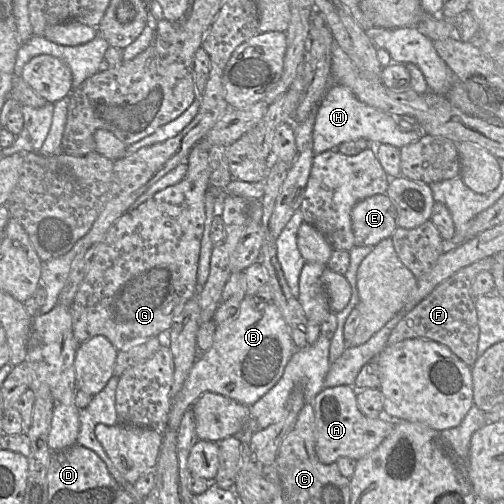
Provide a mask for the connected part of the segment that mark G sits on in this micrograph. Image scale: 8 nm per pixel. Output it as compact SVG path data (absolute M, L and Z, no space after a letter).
M205 140L197 142L187 156L185 177L179 183L156 192L135 209L125 212L109 227L97 245L70 306L72 329L79 344L94 336L104 336L116 350L128 350L139 342L157 337L161 332L168 332L185 303L192 297L198 298L197 271L206 221L206 192L211 176L209 148Z

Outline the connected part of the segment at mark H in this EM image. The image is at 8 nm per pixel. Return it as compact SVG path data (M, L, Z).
M334 84L328 87L316 107L316 119L312 133L312 149L316 154L337 149L344 142L366 139L371 145L390 144L401 148L417 141L423 130L406 131L400 128L397 118L391 114L362 103L346 86Z

